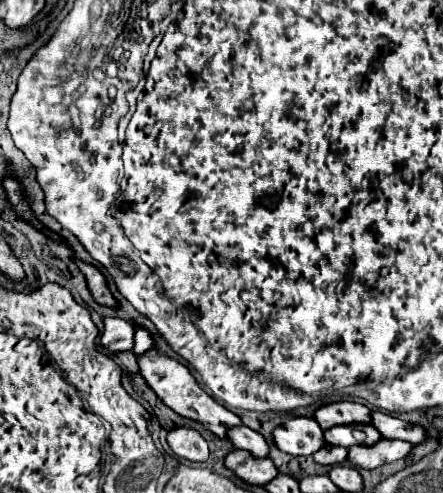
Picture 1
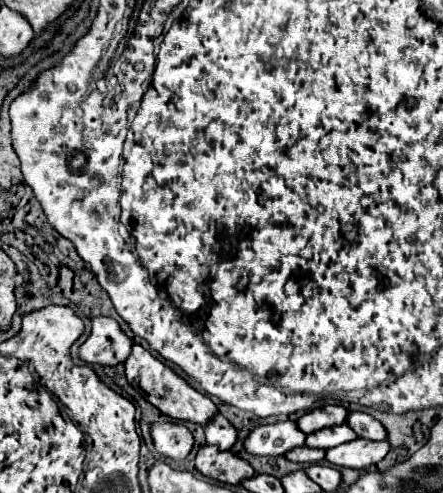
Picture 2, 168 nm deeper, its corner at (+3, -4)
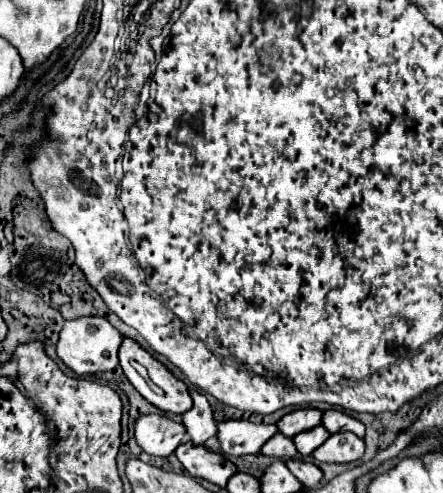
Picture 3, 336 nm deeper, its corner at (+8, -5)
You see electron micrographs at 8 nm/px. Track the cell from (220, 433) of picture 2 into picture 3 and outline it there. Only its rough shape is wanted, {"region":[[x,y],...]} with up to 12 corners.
{"region":[[190,389],[194,405],[182,415],[192,443],[216,435],[204,393]]}

